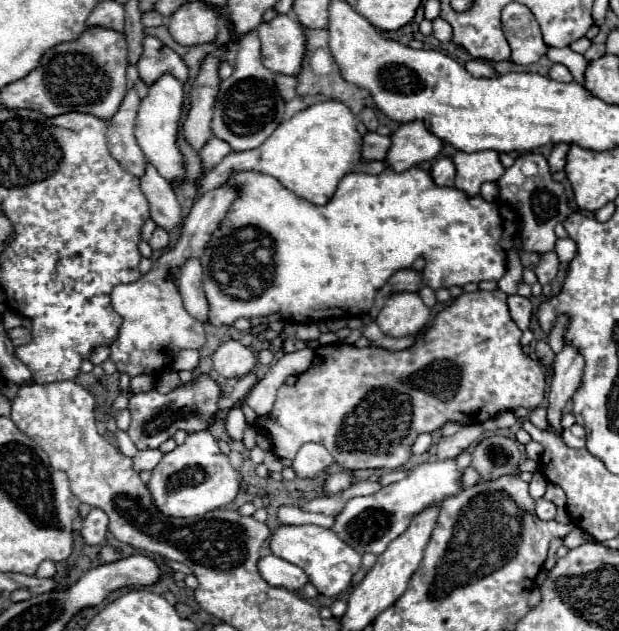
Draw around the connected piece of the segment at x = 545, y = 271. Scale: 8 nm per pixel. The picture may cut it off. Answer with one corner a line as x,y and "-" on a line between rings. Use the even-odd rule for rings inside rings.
545,253
545,255
542,255
537,269
535,269
535,275
537,275
539,283
541,285
551,283
553,277
557,275
557,267
559,267
559,257
555,253

